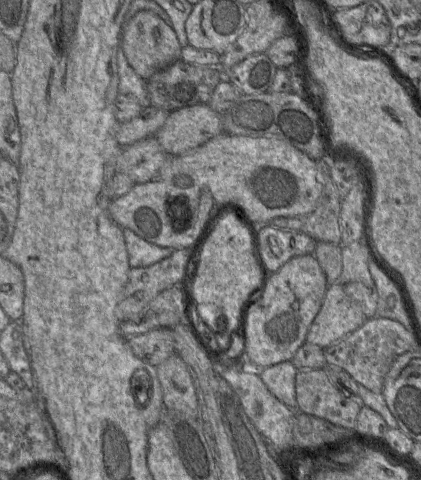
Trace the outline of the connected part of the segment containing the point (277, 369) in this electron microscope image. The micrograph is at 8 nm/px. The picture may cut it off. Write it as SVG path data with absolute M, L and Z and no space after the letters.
M292 360L258 369L268 390L286 406L297 410L295 379L298 369Z

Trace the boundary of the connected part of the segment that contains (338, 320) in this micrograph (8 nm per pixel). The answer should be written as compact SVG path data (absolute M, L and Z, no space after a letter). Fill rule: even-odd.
M332 284L308 329L306 342L325 349L360 328L366 320L362 308L346 294L343 285Z

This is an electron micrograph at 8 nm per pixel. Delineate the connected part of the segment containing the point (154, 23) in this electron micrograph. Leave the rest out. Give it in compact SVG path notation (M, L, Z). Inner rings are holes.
M140 11L131 19L125 19L121 33L121 48L129 65L143 80L174 61L181 59L181 46L173 28L150 11Z

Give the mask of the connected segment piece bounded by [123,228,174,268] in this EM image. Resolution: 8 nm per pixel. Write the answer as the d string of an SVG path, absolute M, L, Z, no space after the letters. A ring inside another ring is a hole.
M128 228L123 229L123 235L130 268L153 265L169 257L174 251L172 248L161 247L148 242Z

